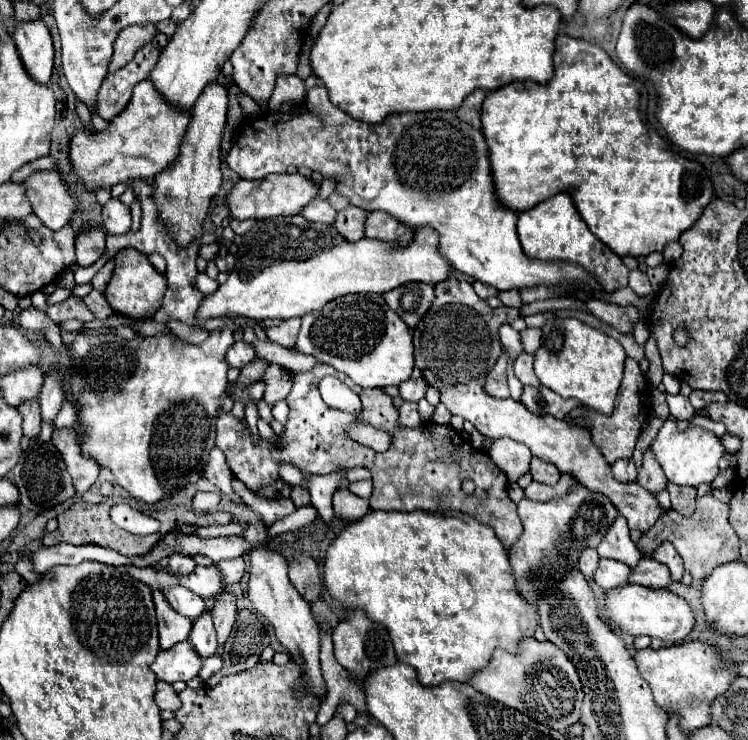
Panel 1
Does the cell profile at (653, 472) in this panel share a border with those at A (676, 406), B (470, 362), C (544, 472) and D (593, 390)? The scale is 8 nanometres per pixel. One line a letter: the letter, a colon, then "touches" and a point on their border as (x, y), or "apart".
A: apart
B: touches (645, 488)
C: apart
D: apart

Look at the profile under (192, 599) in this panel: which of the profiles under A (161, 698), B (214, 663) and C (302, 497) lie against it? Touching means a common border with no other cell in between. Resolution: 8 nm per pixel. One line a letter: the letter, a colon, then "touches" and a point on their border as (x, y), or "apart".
A: apart
B: apart
C: apart

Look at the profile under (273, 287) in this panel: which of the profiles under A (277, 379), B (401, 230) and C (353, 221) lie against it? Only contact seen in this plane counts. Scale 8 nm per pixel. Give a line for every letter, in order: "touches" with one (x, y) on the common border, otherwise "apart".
A: apart
B: touches (390, 240)
C: touches (344, 236)

